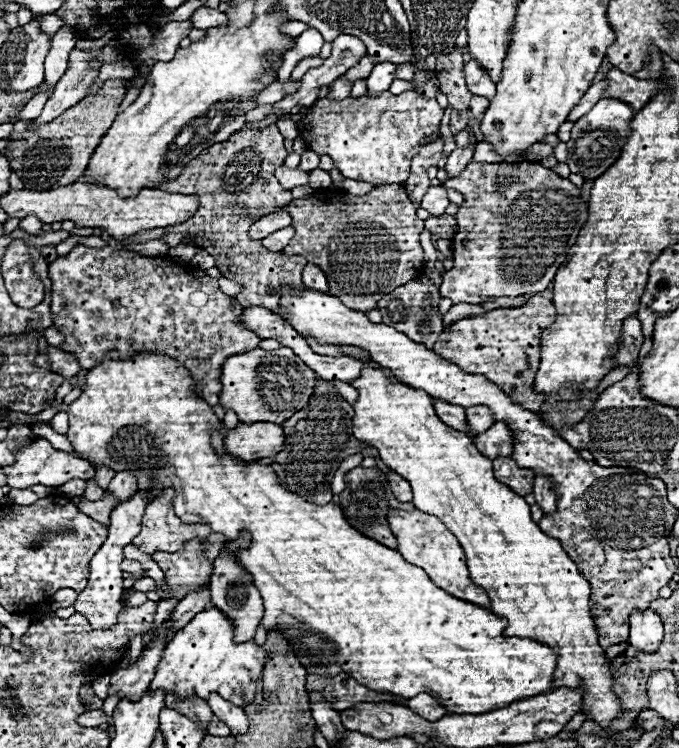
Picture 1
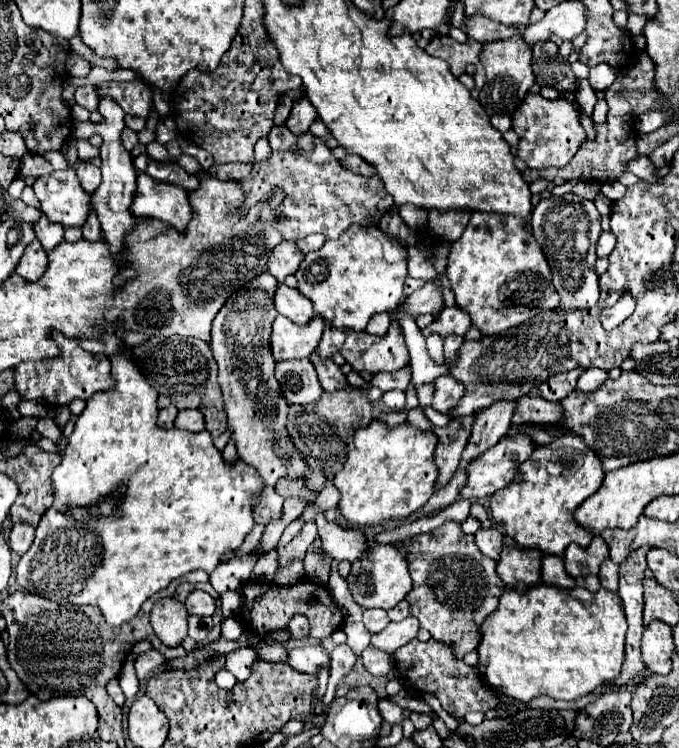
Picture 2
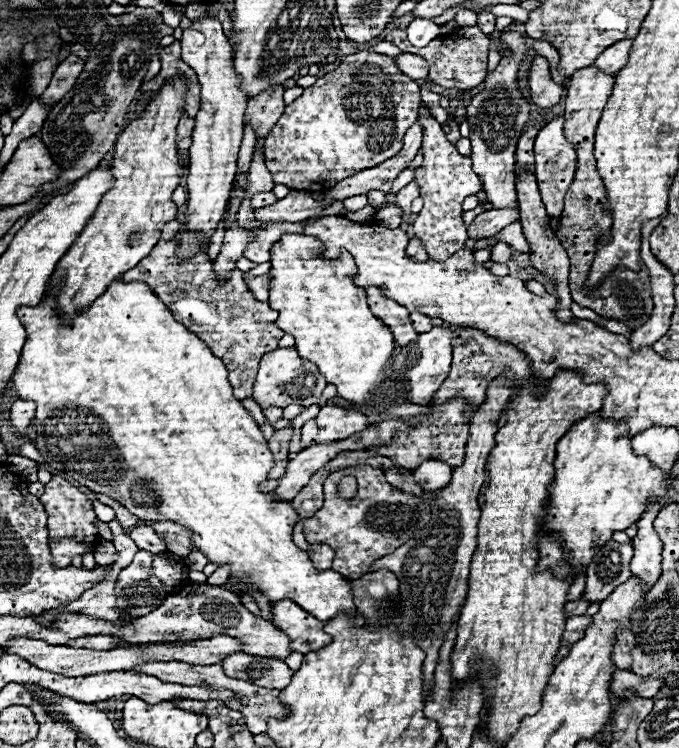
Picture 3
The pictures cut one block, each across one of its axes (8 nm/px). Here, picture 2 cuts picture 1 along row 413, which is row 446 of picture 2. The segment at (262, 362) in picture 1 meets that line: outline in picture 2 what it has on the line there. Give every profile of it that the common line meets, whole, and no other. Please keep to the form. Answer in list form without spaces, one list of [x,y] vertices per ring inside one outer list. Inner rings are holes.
[[[268,272],[254,278],[248,286],[240,288],[226,300],[212,324],[214,360],[218,360],[218,384],[224,398],[224,410],[228,416],[230,440],[236,444],[238,458],[258,470],[264,480],[264,490],[256,498],[252,508],[256,524],[268,524],[282,516],[282,496],[274,492],[274,484],[282,476],[304,476],[308,470],[306,460],[298,456],[290,434],[286,432],[288,408],[282,388],[276,384],[276,362],[270,356],[270,328],[278,316],[274,308],[276,280]]]

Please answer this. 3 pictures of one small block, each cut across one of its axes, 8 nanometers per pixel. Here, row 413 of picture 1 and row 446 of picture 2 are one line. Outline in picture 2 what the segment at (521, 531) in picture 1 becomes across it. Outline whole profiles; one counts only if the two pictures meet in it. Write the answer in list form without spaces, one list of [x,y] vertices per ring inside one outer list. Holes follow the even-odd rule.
[[[372,420],[366,428],[358,428],[354,434],[354,448],[348,452],[348,458],[342,466],[342,472],[334,476],[334,486],[340,492],[338,510],[340,514],[358,526],[378,526],[386,520],[408,518],[410,514],[424,508],[428,498],[434,494],[434,482],[438,476],[438,468],[434,466],[434,448],[436,448],[434,432],[420,432],[412,424],[400,424],[394,428],[386,428],[382,422]]]

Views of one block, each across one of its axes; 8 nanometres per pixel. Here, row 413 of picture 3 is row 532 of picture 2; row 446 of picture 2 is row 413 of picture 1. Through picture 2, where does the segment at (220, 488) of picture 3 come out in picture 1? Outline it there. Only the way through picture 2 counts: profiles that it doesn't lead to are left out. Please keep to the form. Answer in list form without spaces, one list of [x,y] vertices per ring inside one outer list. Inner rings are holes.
[[[108,352],[102,360],[102,364],[96,364],[92,370],[88,370],[84,384],[80,386],[82,394],[68,406],[68,420],[70,420],[70,430],[68,430],[68,440],[72,444],[72,448],[80,454],[84,454],[94,468],[100,466],[108,466],[114,472],[134,472],[138,488],[144,490],[146,502],[150,504],[152,500],[158,498],[158,494],[162,494],[166,488],[174,490],[174,498],[172,498],[172,508],[174,514],[184,522],[184,524],[206,524],[212,528],[212,532],[224,534],[224,548],[226,544],[234,542],[238,538],[238,534],[242,532],[250,532],[252,534],[252,542],[248,544],[248,548],[238,550],[236,552],[236,560],[240,564],[244,564],[246,572],[250,572],[254,586],[258,588],[262,600],[264,600],[264,618],[262,618],[262,626],[266,632],[270,630],[278,630],[290,644],[290,648],[294,648],[294,652],[298,652],[298,660],[300,664],[306,668],[308,674],[318,674],[318,676],[336,676],[340,672],[352,676],[354,680],[358,680],[358,684],[364,684],[370,690],[378,690],[378,692],[392,692],[398,694],[402,698],[414,698],[420,692],[428,692],[432,694],[448,712],[454,714],[484,714],[502,706],[508,706],[516,700],[528,698],[528,696],[536,696],[542,694],[546,690],[552,688],[552,672],[554,672],[554,664],[556,664],[556,654],[552,648],[528,640],[528,638],[512,638],[512,636],[504,636],[506,630],[506,618],[500,618],[496,614],[492,614],[488,608],[480,608],[474,606],[470,602],[464,602],[460,598],[454,598],[450,594],[446,594],[442,588],[438,588],[422,568],[408,564],[402,554],[398,554],[392,548],[386,548],[384,544],[378,544],[376,540],[370,540],[368,536],[362,536],[356,528],[352,528],[348,524],[348,520],[342,516],[342,508],[336,502],[330,504],[310,504],[308,500],[302,500],[302,496],[294,496],[292,492],[288,492],[286,488],[280,486],[272,466],[268,464],[260,464],[260,460],[238,460],[234,456],[228,454],[228,450],[224,448],[222,456],[214,452],[214,446],[210,444],[210,432],[214,428],[222,430],[222,440],[226,440],[226,432],[230,432],[230,428],[224,426],[224,422],[216,416],[214,408],[210,404],[206,404],[202,400],[202,396],[196,390],[196,384],[190,376],[190,372],[186,368],[182,368],[182,364],[176,360],[170,360],[168,356],[158,356],[154,352],[140,352],[138,356],[130,356],[130,360],[120,360],[116,352]]]

